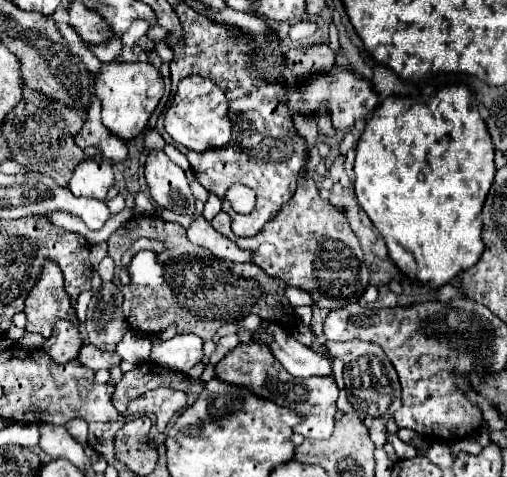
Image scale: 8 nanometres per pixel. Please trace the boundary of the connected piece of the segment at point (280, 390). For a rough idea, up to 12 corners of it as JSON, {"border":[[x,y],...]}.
{"border":[[239,344],[215,366],[221,382],[287,406],[295,432],[327,440],[333,378],[293,378],[269,346]]}

